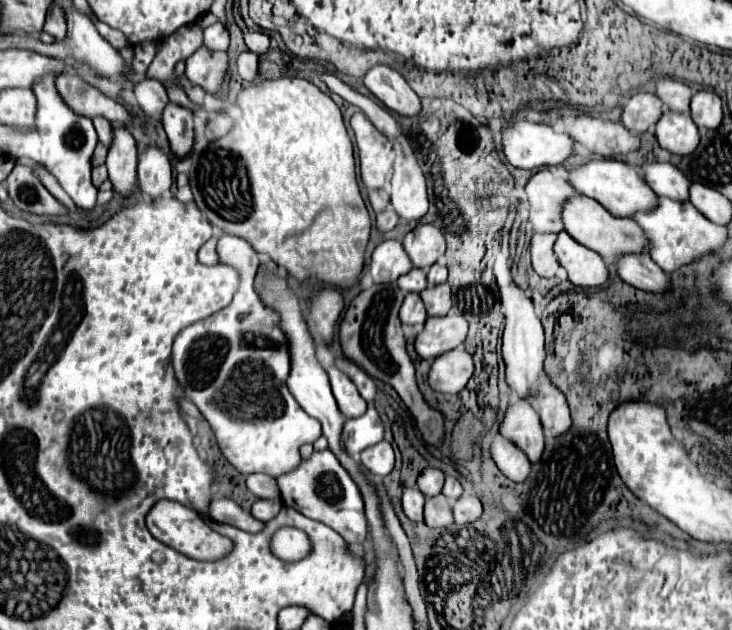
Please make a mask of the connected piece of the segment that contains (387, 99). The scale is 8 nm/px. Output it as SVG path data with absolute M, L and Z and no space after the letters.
M385 64L373 66L365 74L365 86L389 110L393 110L397 114L413 116L413 114L419 114L419 110L421 110L419 96L411 90L407 80L391 66L385 66Z

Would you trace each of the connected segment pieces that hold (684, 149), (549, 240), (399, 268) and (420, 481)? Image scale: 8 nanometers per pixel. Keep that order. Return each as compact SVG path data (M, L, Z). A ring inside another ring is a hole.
M663 110L655 126L655 136L665 150L679 156L691 154L699 144L699 128L693 118L673 110Z
M535 234L531 238L531 258L533 258L533 270L539 276L551 278L559 270L559 260L553 254L553 242L557 234Z
M385 240L373 250L371 276L373 276L373 282L377 284L395 282L399 276L403 276L411 268L413 264L399 240Z
M427 466L421 476L417 478L417 486L419 490L429 498L429 496L437 496L443 488L443 472L439 468L433 468L433 466Z

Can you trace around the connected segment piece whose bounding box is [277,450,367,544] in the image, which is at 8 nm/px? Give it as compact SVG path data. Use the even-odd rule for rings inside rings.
M331 450L313 452L307 460L301 460L301 464L295 470L279 476L277 484L285 506L291 506L307 518L333 528L337 534L345 538L347 544L359 544L365 540L367 522L363 514L363 498L359 494L357 484L343 470L343 466L337 462Z

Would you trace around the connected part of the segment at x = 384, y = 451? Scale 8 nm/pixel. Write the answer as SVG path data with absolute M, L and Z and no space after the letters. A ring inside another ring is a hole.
M383 440L377 446L371 446L371 448L363 450L361 452L361 464L369 472L373 472L377 478L387 476L393 470L393 464L395 464L393 446L387 440Z

